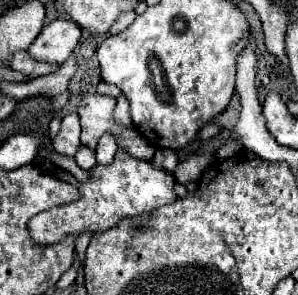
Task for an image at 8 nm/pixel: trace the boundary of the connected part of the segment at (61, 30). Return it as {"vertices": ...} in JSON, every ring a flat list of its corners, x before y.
{"vertices":[[54,20,42,28,36,40,30,44,28,54,36,62,62,64,76,48,80,38,80,28,72,20]]}

